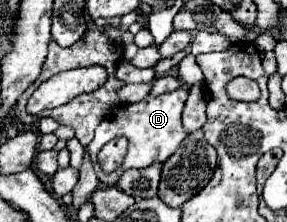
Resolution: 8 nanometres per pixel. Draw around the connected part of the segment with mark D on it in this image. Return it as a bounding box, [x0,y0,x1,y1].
[86,86,188,186]

